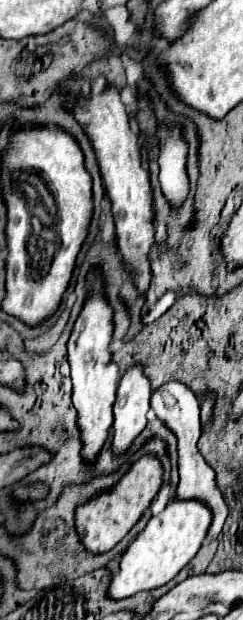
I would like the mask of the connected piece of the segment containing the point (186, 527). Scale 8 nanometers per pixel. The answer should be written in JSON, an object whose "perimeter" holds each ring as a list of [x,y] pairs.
{"perimeter":[[[173,499],[159,515],[151,517],[147,527],[127,547],[121,557],[121,569],[111,581],[109,597],[125,599],[139,591],[149,591],[171,581],[201,549],[201,543],[211,525],[211,509],[203,501],[177,501]]]}

